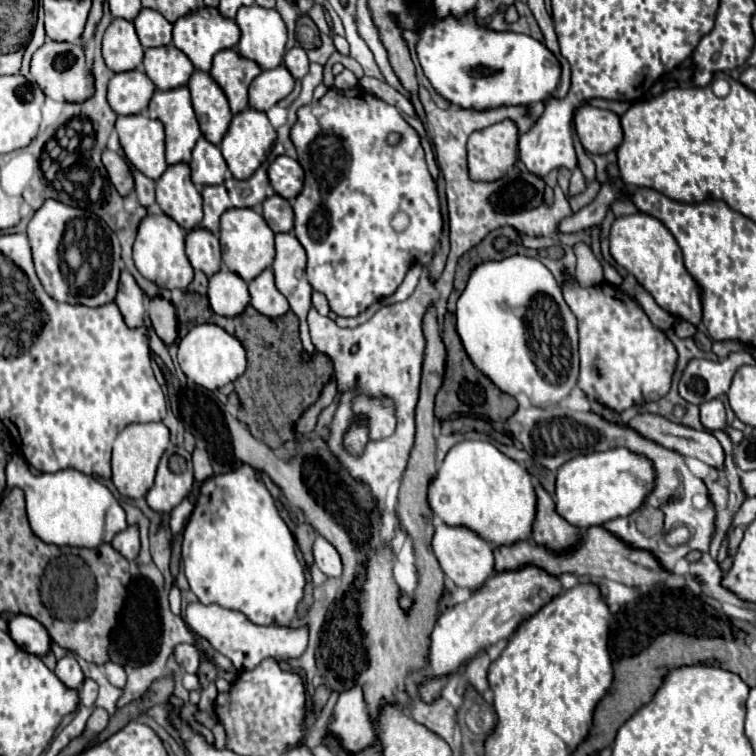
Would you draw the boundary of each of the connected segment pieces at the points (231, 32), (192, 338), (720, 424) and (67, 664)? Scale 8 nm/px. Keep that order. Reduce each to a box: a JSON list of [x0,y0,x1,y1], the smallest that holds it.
[[173,8,241,72],[177,324,247,390],[699,398,743,444],[55,654,85,690]]

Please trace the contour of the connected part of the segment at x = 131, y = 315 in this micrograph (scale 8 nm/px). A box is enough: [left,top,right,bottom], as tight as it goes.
[115,270,145,328]

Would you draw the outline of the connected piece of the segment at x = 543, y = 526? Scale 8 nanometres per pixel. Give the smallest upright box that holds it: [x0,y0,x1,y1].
[531,482,581,552]

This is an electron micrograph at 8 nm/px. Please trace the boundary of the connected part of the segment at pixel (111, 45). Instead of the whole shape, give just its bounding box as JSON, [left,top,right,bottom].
[103,18,143,72]

